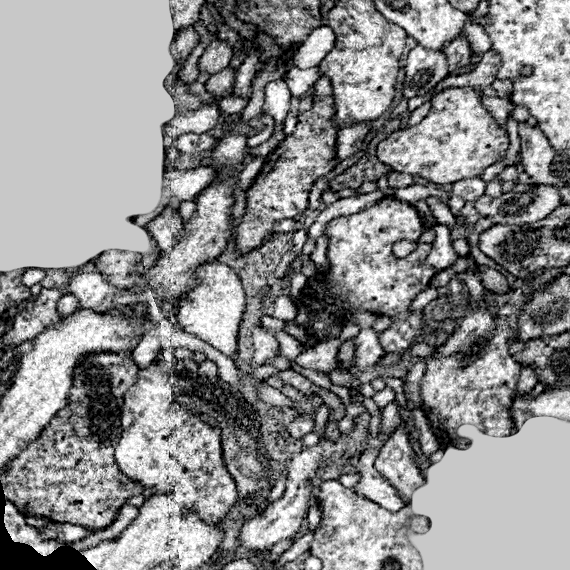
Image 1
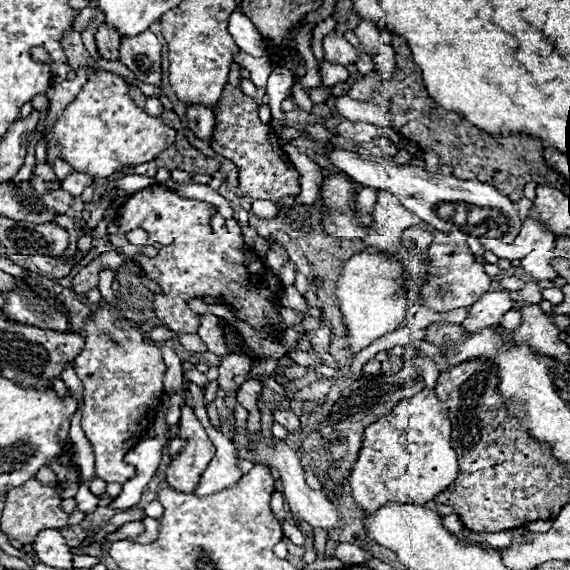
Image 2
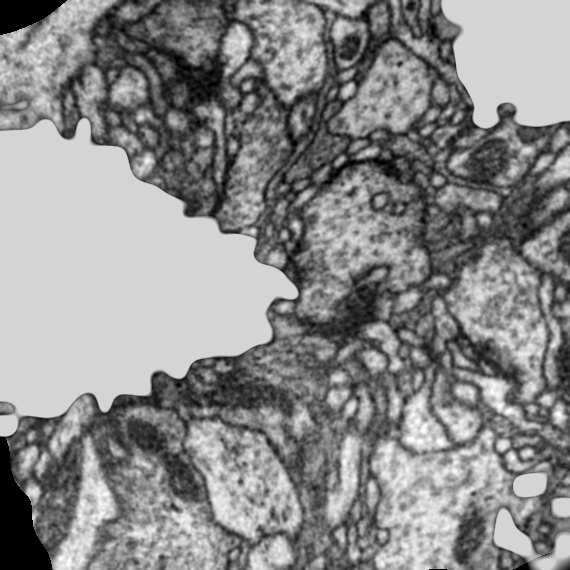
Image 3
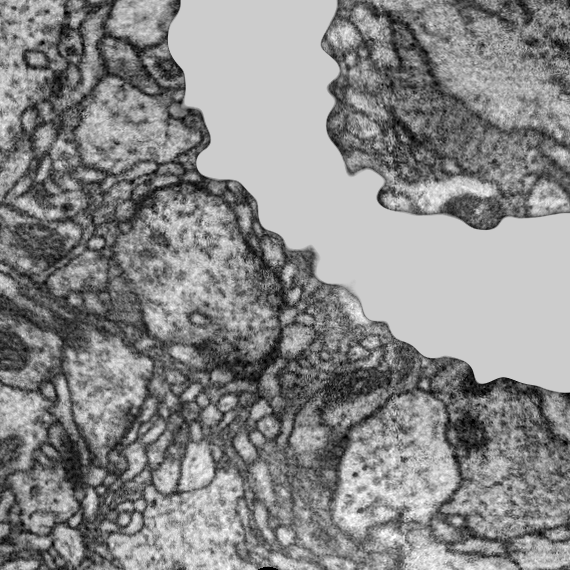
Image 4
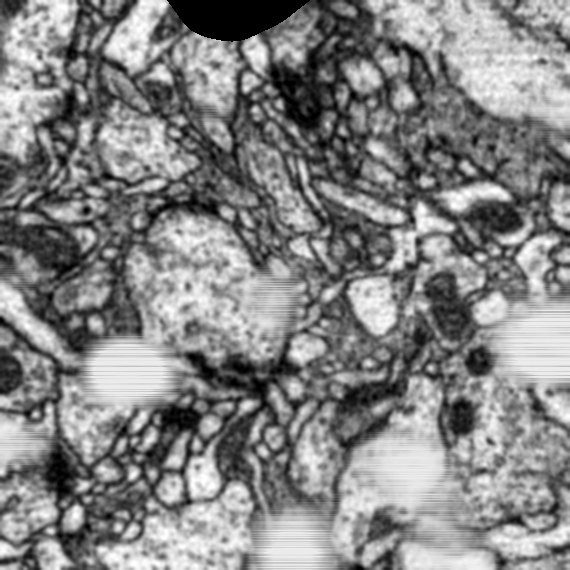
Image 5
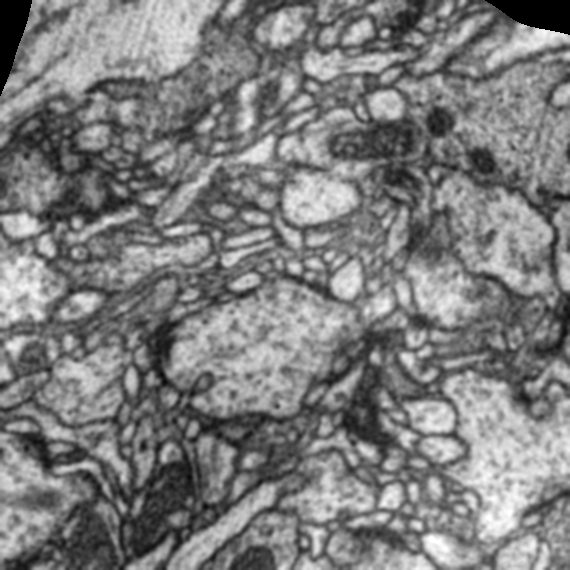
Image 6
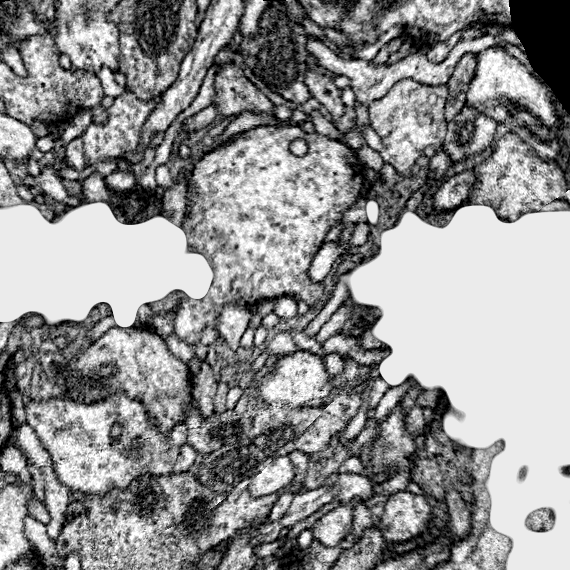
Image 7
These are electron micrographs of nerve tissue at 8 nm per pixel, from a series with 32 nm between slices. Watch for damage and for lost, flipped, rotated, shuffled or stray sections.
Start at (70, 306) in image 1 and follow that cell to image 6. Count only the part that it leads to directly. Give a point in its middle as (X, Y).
(389, 76)

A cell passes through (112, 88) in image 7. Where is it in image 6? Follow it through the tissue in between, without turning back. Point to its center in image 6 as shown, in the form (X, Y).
(319, 535)

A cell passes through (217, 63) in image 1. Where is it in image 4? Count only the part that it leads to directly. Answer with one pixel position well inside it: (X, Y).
(340, 34)

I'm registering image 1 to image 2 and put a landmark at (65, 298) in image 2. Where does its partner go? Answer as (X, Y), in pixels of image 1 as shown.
(520, 301)

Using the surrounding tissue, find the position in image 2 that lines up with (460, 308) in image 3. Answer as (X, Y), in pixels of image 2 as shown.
(153, 367)

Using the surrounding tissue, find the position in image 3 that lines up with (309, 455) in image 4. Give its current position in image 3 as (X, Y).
(303, 448)

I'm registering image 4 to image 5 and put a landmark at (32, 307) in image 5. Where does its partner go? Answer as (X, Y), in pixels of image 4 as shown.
(28, 291)

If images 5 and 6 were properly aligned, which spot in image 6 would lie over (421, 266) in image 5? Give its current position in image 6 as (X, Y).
(313, 163)

